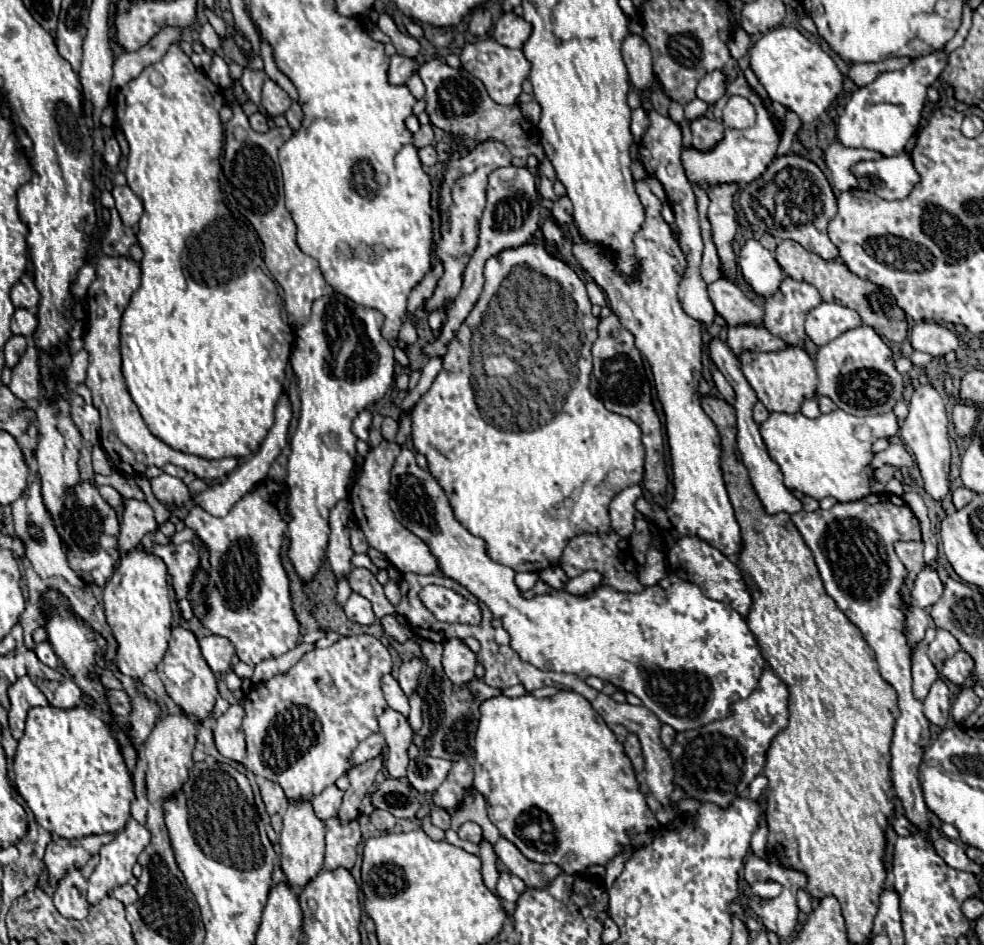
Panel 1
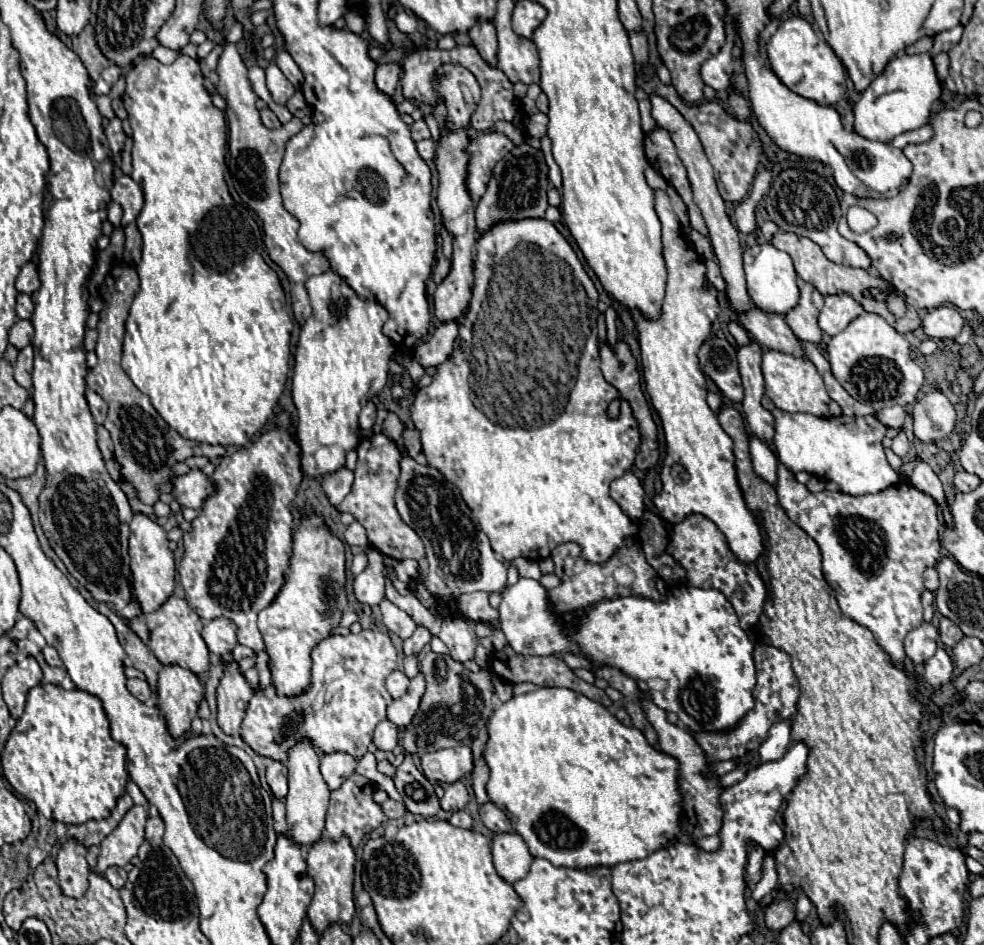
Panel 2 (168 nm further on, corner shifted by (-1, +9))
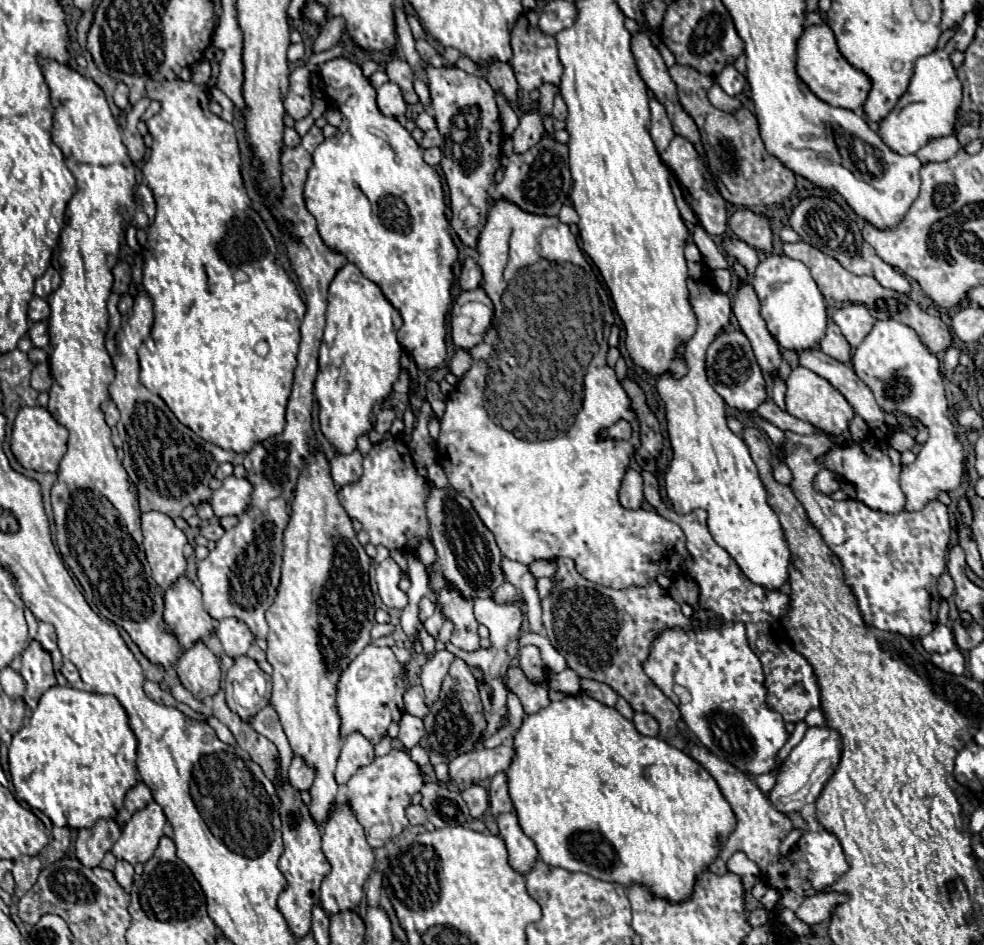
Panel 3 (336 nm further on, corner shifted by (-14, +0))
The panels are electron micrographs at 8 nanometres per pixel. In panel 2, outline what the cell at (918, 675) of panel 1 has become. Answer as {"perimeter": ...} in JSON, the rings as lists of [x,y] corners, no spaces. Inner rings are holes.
{"perimeter":[[[923,622],[921,626],[917,626],[907,634],[905,654],[913,660],[913,664],[923,664],[927,658],[931,658],[931,654],[935,654],[937,638],[939,630],[933,624]]]}

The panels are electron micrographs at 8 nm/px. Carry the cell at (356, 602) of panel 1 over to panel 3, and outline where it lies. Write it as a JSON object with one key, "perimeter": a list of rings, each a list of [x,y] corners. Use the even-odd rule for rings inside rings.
{"perimeter":[[[392,557],[384,559],[380,565],[376,565],[376,585],[378,585],[378,595],[382,603],[388,609],[402,609],[408,603],[408,597],[404,591],[400,591],[398,581],[400,581],[400,567]]]}

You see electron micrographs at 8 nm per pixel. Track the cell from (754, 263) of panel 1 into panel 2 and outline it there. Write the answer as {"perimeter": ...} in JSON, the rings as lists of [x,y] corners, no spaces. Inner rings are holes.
{"perimeter":[[[769,242],[755,244],[743,252],[745,260],[745,276],[747,276],[747,290],[753,304],[769,314],[785,316],[799,304],[799,288],[797,288],[797,274],[793,268],[793,260],[787,252],[777,250]]]}

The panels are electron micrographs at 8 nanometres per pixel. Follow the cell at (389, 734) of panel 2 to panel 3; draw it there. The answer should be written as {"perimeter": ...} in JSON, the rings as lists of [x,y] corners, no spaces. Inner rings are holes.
{"perimeter":[[[404,715],[400,721],[400,731],[398,731],[398,741],[402,743],[404,749],[412,749],[414,745],[418,745],[420,735],[424,735],[424,725],[422,719],[414,717],[414,715]]]}

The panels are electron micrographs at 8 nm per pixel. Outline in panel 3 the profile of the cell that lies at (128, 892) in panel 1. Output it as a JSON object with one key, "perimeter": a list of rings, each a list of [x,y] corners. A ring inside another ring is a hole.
{"perimeter":[[[118,861],[116,863],[116,869],[114,869],[114,877],[116,881],[128,891],[132,887],[132,877],[134,877],[134,867],[130,863],[124,863],[124,861]]]}

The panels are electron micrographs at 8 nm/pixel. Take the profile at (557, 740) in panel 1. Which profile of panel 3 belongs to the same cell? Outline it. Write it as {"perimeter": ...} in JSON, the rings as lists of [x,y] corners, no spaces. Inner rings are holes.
{"perimeter":[[[586,693],[570,695],[564,701],[550,703],[548,707],[540,709],[538,713],[524,717],[520,729],[514,733],[514,759],[506,771],[506,777],[508,777],[508,793],[514,803],[514,811],[518,815],[520,827],[536,843],[540,859],[544,863],[548,863],[552,867],[562,867],[562,869],[574,871],[574,873],[580,871],[580,873],[586,873],[600,881],[614,881],[624,887],[632,885],[632,883],[644,883],[654,895],[664,895],[666,899],[670,899],[674,903],[688,899],[688,895],[692,893],[696,875],[700,875],[700,871],[704,871],[708,867],[708,863],[718,855],[722,841],[728,837],[728,833],[736,825],[736,819],[734,819],[734,813],[732,813],[728,801],[722,797],[712,775],[700,763],[696,763],[684,751],[668,745],[660,737],[640,735],[632,721],[624,719],[616,709],[592,699]]]}

